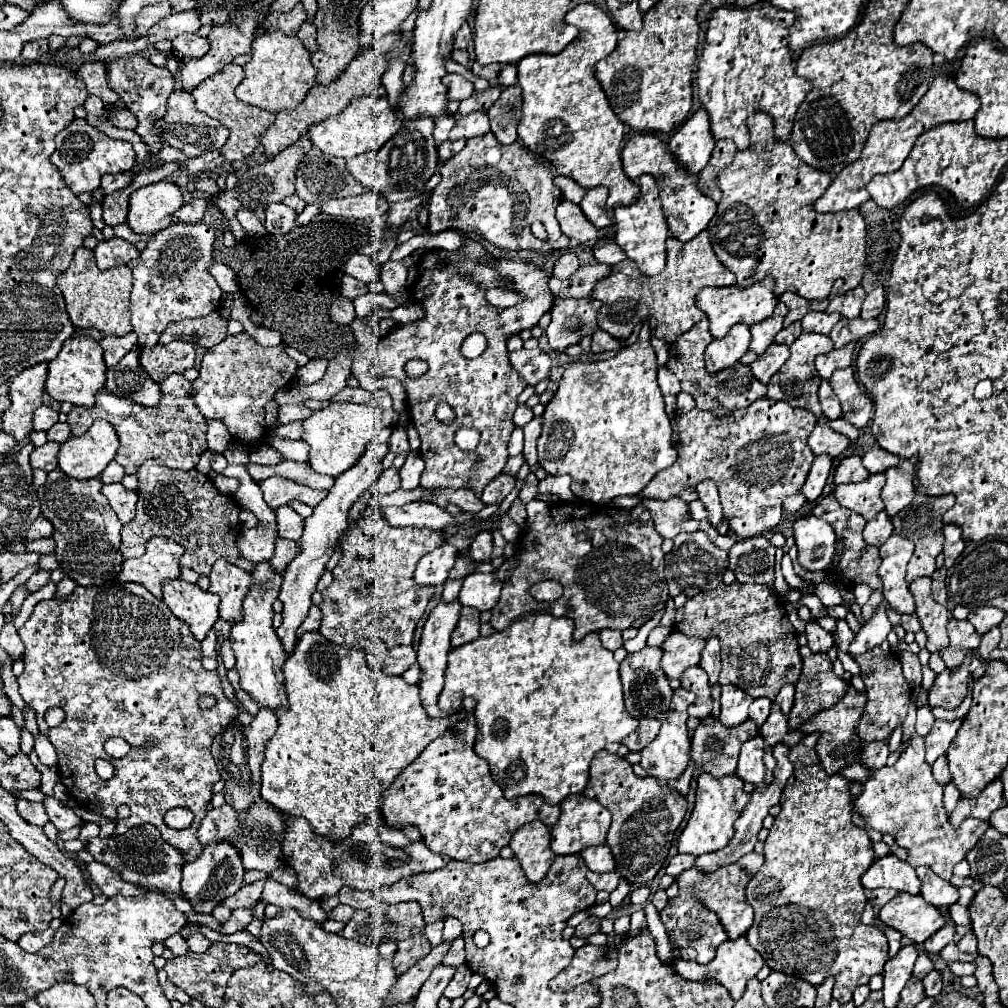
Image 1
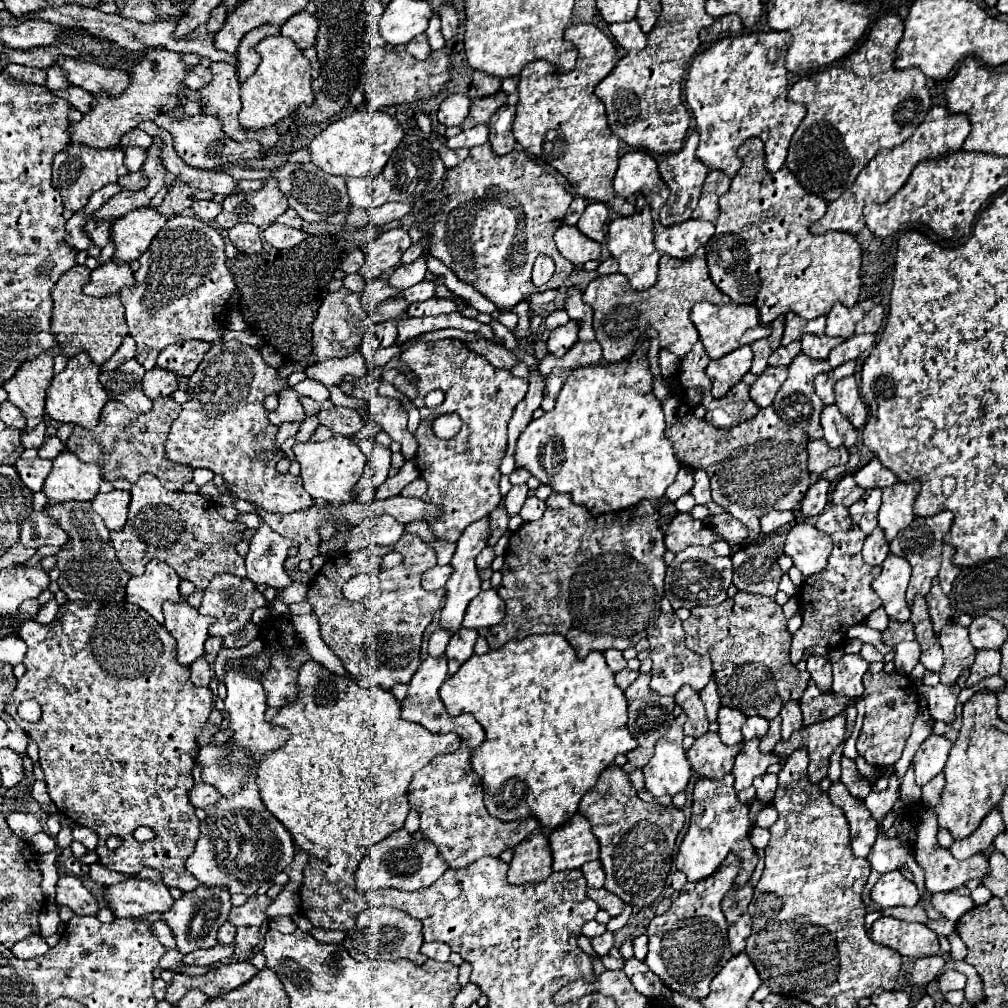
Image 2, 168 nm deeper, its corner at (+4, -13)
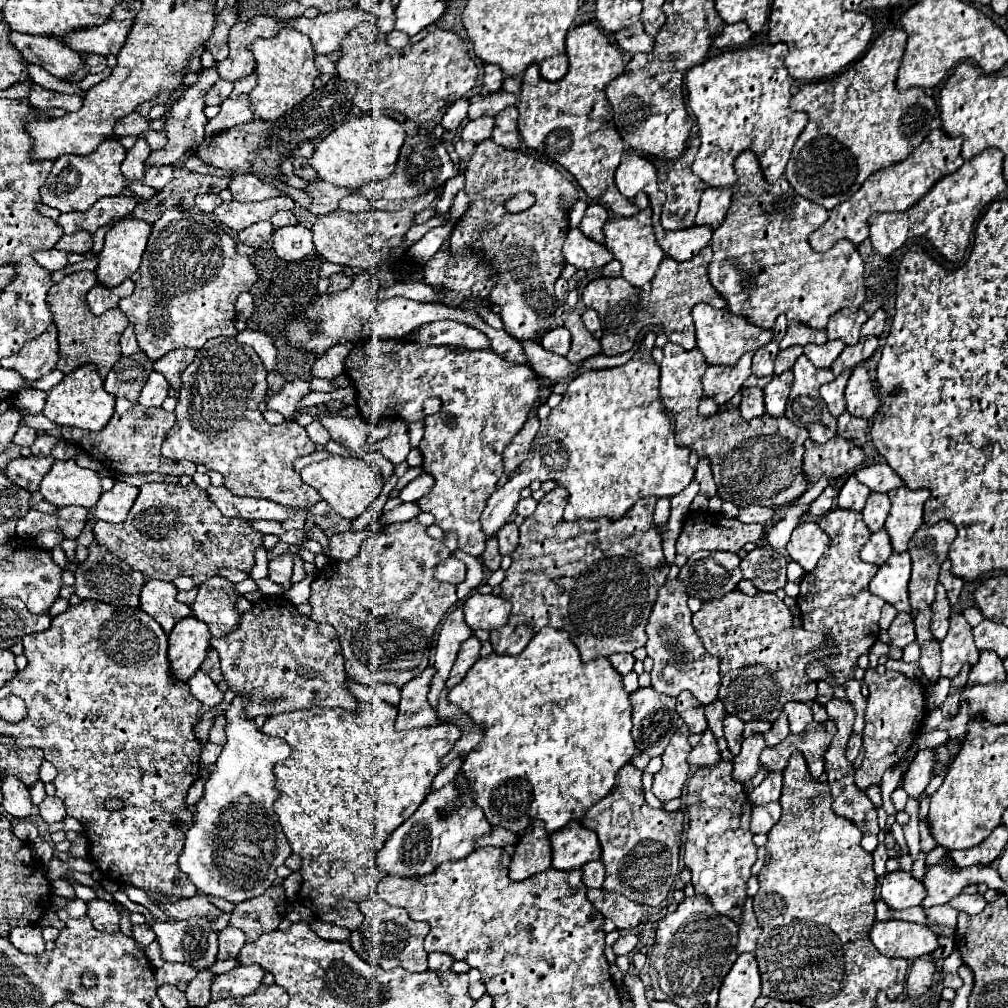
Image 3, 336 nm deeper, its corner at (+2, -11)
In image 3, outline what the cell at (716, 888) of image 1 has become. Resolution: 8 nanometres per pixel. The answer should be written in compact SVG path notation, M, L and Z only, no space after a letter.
M746 898L746 904L742 908L742 922L740 922L740 930L738 930L738 946L736 952L754 952L756 948L756 938L760 934L756 916L752 912L752 898Z

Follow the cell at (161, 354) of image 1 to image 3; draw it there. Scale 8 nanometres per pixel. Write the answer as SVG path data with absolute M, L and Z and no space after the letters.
M154 370L154 372L148 376L148 382L144 384L138 402L140 402L142 406L148 406L148 408L152 408L152 406L158 408L158 406L162 406L164 398L168 396L168 390L170 390L170 386L168 386L166 378Z

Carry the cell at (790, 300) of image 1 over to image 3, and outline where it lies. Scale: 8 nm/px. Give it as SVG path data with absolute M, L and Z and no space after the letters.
M790 320L788 322L788 330L786 330L786 336L784 340L780 342L780 348L790 348L790 346L804 346L804 344L824 344L828 338L826 338L826 332L824 330L814 330L798 320Z

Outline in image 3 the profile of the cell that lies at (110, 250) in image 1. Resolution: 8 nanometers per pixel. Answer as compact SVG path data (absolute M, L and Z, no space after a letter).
M130 278L114 288L106 288L104 284L96 282L94 288L88 292L88 306L94 314L102 314L110 308L116 308L118 300L124 296L130 296L132 290L134 290L134 280L130 280Z

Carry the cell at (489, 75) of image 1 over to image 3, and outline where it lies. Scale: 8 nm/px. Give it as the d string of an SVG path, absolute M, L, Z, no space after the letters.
M486 64L484 66L484 88L488 92L496 92L502 88L502 80L504 80L504 74L502 70L496 66L496 64Z

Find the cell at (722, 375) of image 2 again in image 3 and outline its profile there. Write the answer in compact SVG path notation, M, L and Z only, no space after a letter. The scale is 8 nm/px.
M752 352L744 354L736 366L708 366L706 374L702 376L704 394L712 396L716 404L728 402L734 394L740 392L744 380L752 374L750 370Z

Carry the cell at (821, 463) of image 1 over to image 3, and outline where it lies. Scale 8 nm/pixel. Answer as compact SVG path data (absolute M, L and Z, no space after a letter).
M826 486L824 492L810 504L810 514L812 516L824 516L826 512L830 512L836 496L838 496L838 490L834 486Z

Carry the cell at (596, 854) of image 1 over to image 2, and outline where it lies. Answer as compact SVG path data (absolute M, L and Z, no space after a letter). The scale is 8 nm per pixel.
M592 860L582 866L582 874L586 878L586 884L592 888L602 888L604 886L604 870L598 860Z

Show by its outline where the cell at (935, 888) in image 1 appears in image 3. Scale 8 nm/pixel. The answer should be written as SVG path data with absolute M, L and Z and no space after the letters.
M958 894L948 902L952 908L960 910L960 912L968 912L968 914L978 914L984 910L986 900L982 894Z

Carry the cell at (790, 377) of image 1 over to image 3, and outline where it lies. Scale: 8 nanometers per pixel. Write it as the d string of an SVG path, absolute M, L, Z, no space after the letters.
M804 354L794 362L792 366L794 372L794 384L788 396L788 404L786 404L786 418L794 424L794 426L802 426L810 432L810 438L814 442L826 442L832 436L836 436L836 418L826 410L826 404L822 402L818 388L830 380L834 380L834 374L830 368L816 368Z

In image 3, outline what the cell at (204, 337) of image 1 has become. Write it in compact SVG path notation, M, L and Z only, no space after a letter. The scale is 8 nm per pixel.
M172 350L154 362L154 370L158 370L174 390L178 390L182 386L180 376L194 358L196 350Z

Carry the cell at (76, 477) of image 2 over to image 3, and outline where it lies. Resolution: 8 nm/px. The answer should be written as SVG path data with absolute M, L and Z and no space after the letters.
M56 460L52 470L44 476L42 484L40 484L40 494L46 502L54 504L54 506L84 506L84 508L92 508L100 494L102 494L102 486L100 486L100 476L98 472L90 470L90 468L80 468L76 464L76 460Z

